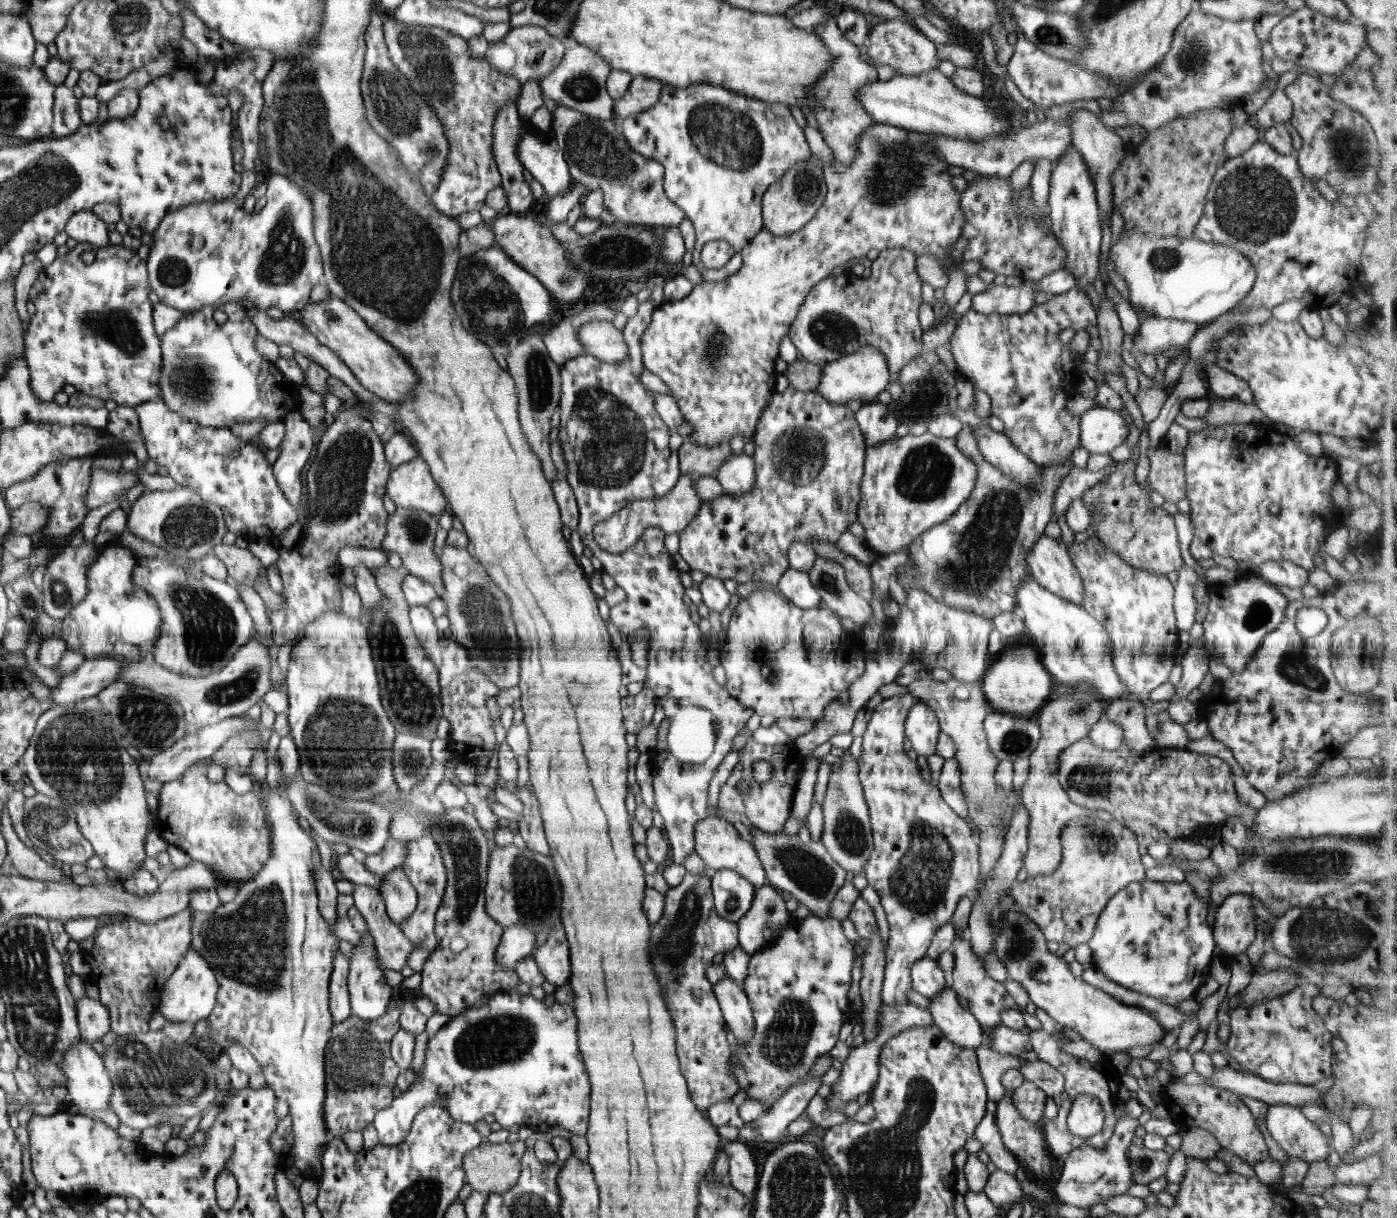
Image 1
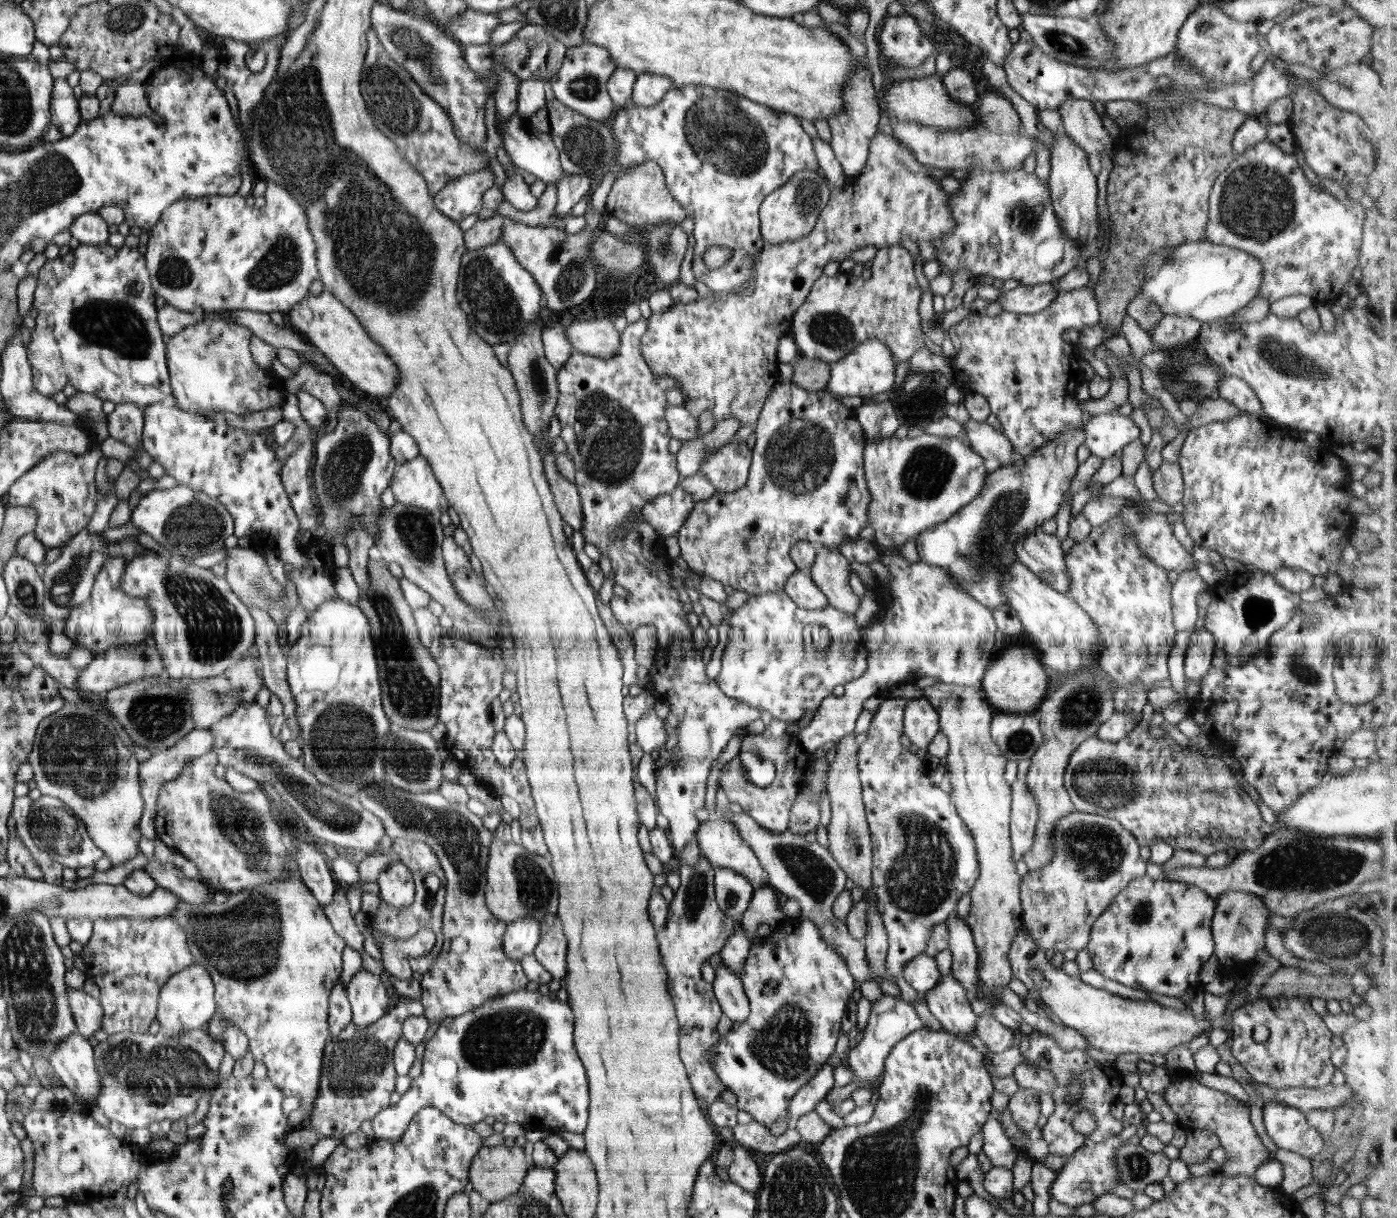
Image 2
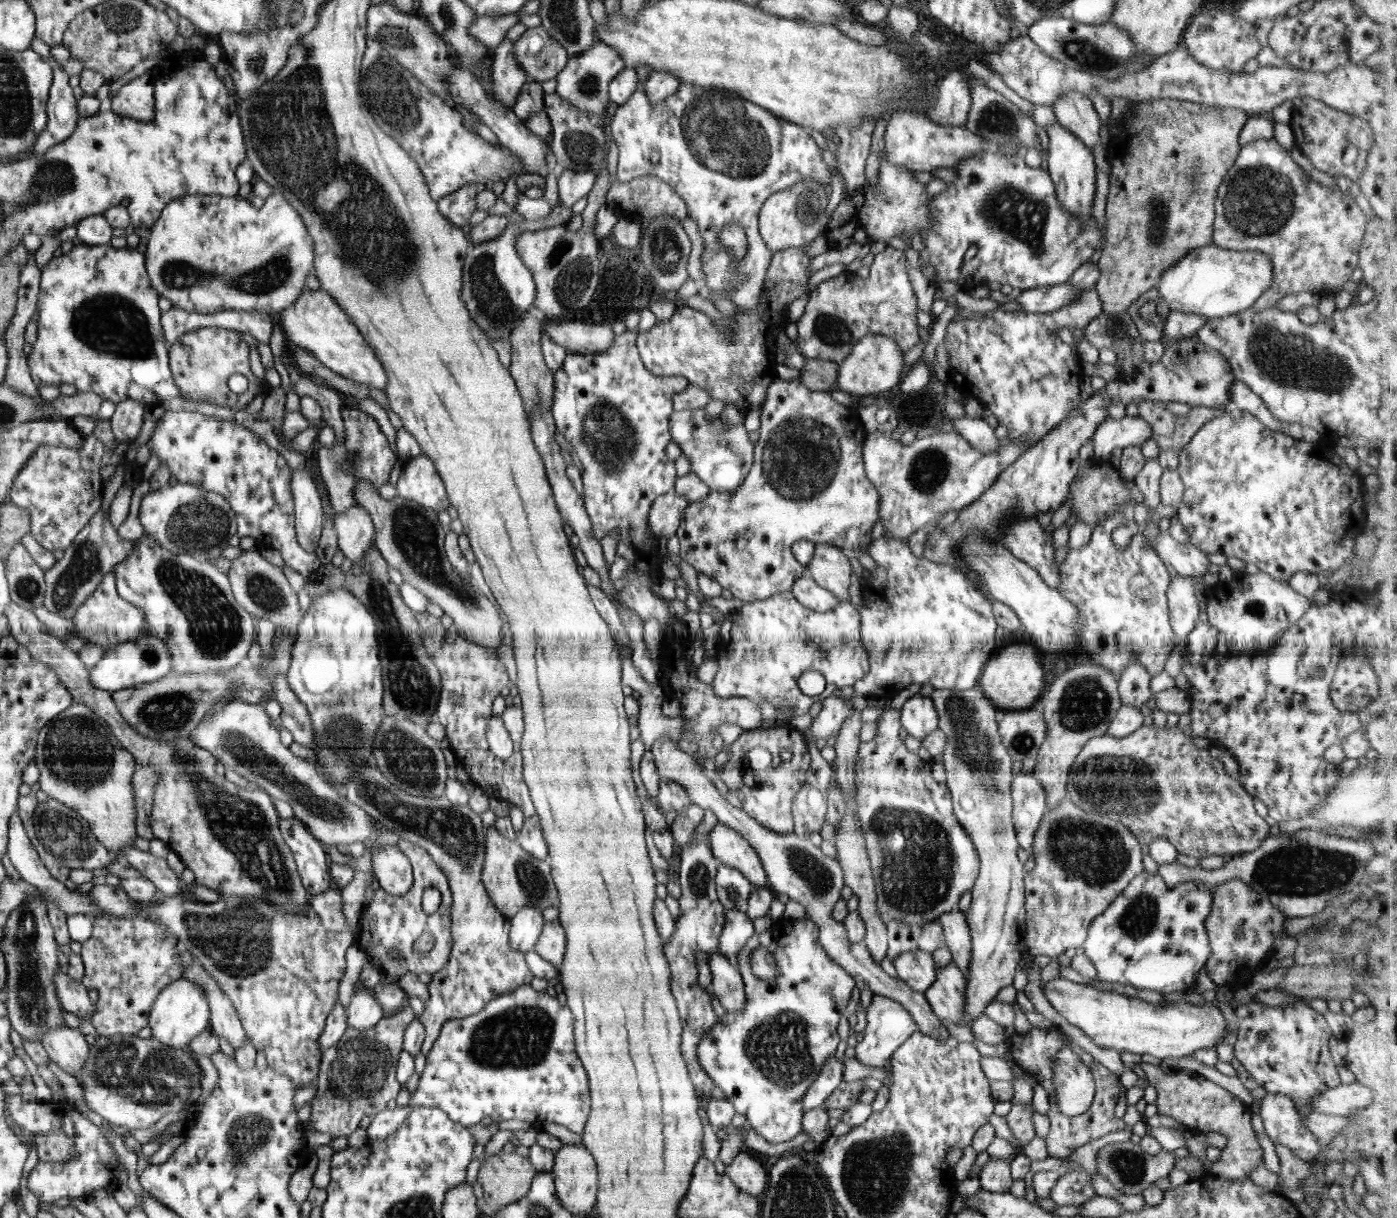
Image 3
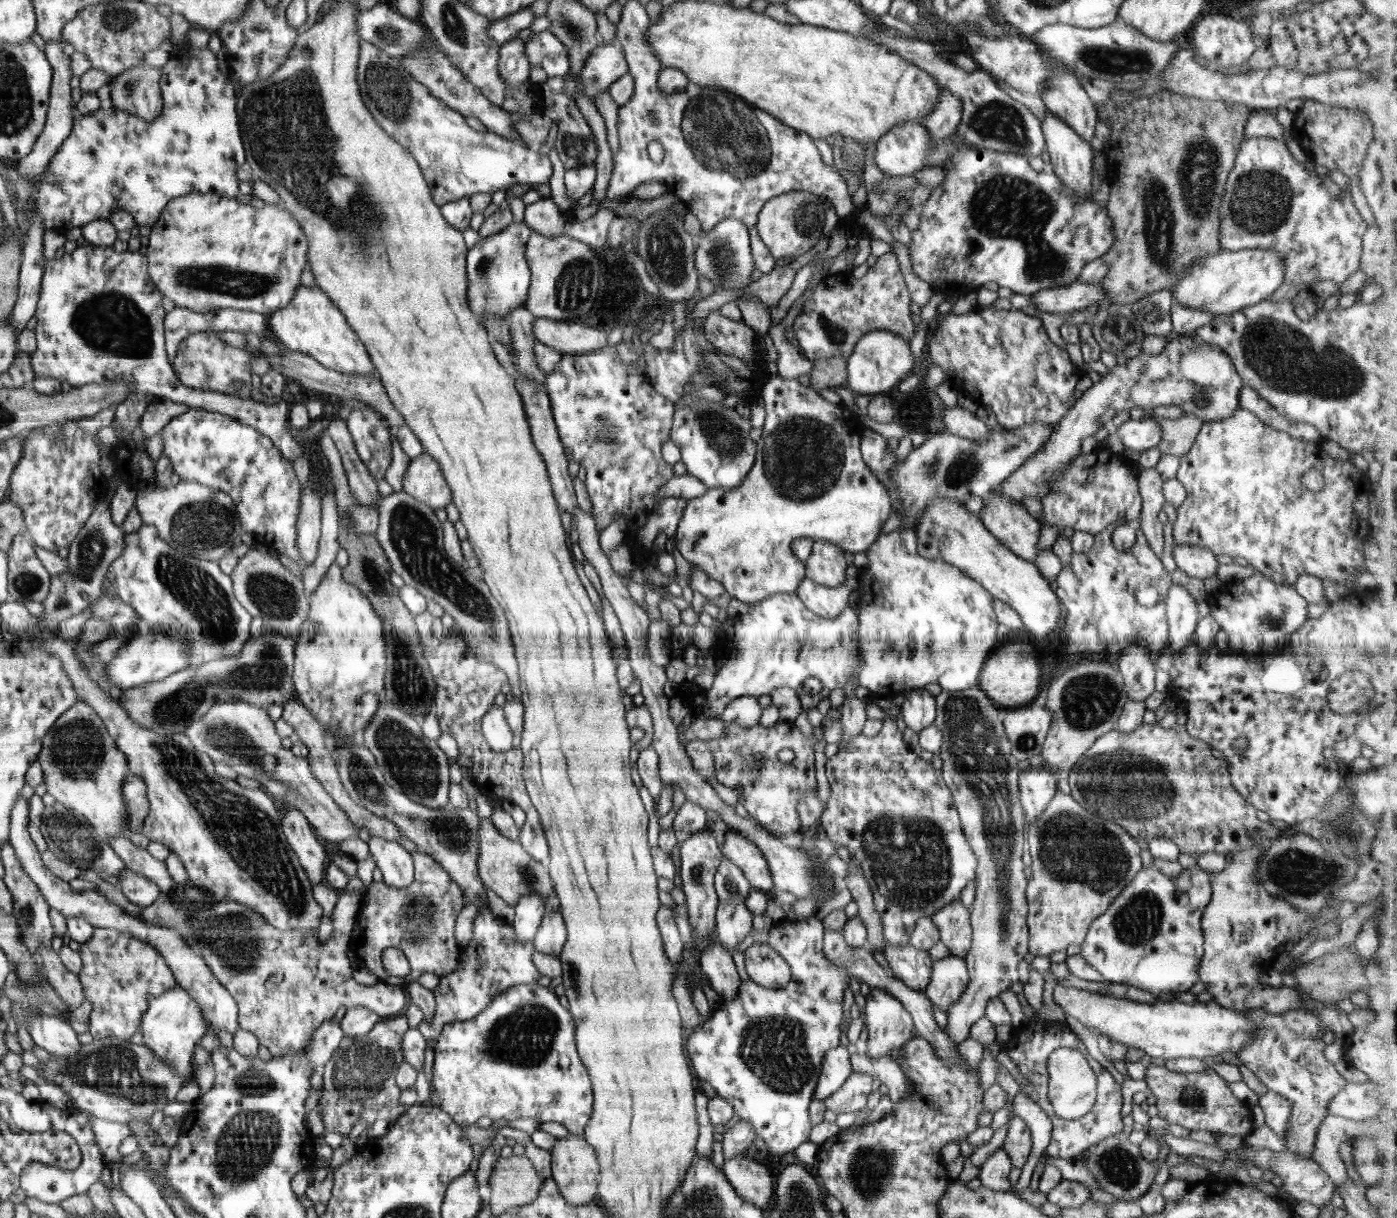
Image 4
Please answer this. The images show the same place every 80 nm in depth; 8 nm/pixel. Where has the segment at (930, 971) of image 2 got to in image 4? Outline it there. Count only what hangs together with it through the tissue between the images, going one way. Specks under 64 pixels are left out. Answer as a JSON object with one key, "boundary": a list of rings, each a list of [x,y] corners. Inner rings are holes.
{"boundary":[[[887,941],[885,943],[882,953],[895,976],[911,989],[924,992],[933,969],[933,960],[929,951],[914,948],[910,944],[902,947],[892,946]]]}

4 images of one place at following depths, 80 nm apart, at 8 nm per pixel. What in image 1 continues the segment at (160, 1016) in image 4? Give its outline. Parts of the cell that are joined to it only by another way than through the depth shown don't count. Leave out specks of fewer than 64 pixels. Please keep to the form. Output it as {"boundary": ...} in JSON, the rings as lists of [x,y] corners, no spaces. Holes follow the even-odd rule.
{"boundary":[[[193,946],[182,960],[177,970],[165,982],[161,992],[159,1011],[170,1023],[189,1022],[196,1024],[208,1018],[217,1004],[217,992],[220,985],[217,983],[216,970],[209,964]]]}

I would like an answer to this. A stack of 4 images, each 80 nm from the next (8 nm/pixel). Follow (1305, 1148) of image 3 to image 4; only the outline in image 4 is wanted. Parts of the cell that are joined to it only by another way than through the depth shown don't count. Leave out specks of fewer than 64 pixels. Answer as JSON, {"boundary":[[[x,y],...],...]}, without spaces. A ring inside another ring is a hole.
{"boundary":[[[1267,1091],[1259,1096],[1259,1105],[1265,1116],[1265,1128],[1274,1131],[1279,1137],[1285,1136],[1289,1130],[1291,1102],[1274,1091]]]}

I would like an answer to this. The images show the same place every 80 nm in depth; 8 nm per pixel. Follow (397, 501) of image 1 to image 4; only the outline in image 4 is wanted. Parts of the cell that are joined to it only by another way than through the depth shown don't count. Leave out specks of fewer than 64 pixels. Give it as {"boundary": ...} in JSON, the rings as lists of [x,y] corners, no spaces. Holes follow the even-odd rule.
{"boundary":[[[425,452],[419,457],[411,459],[406,472],[402,479],[403,491],[413,496],[416,500],[426,503],[433,509],[445,509],[452,501],[452,489],[441,471],[441,465],[438,464],[434,457],[427,455]]]}

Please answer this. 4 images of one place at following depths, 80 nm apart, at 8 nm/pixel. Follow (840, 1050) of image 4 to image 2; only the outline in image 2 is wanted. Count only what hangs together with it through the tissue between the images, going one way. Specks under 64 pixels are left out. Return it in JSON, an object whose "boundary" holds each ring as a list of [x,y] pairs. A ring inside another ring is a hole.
{"boundary":[[[833,1066],[823,1067],[789,1100],[787,1114],[789,1120],[795,1123],[800,1116],[804,1116],[808,1111],[814,1110],[816,1104],[822,1101],[828,1091],[834,1086]]]}

